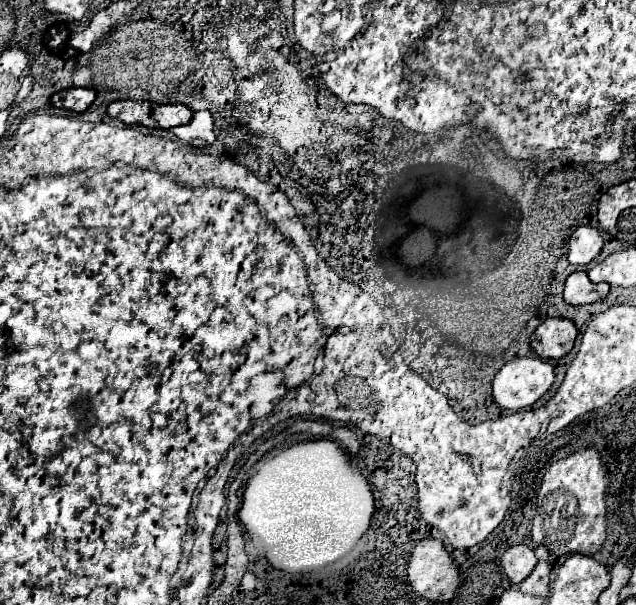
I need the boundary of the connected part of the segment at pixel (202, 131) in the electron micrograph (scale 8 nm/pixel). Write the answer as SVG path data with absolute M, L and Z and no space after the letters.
M199 110L193 114L189 124L175 126L173 134L183 140L189 146L195 148L205 148L215 142L215 132L213 132L213 118L207 110Z

